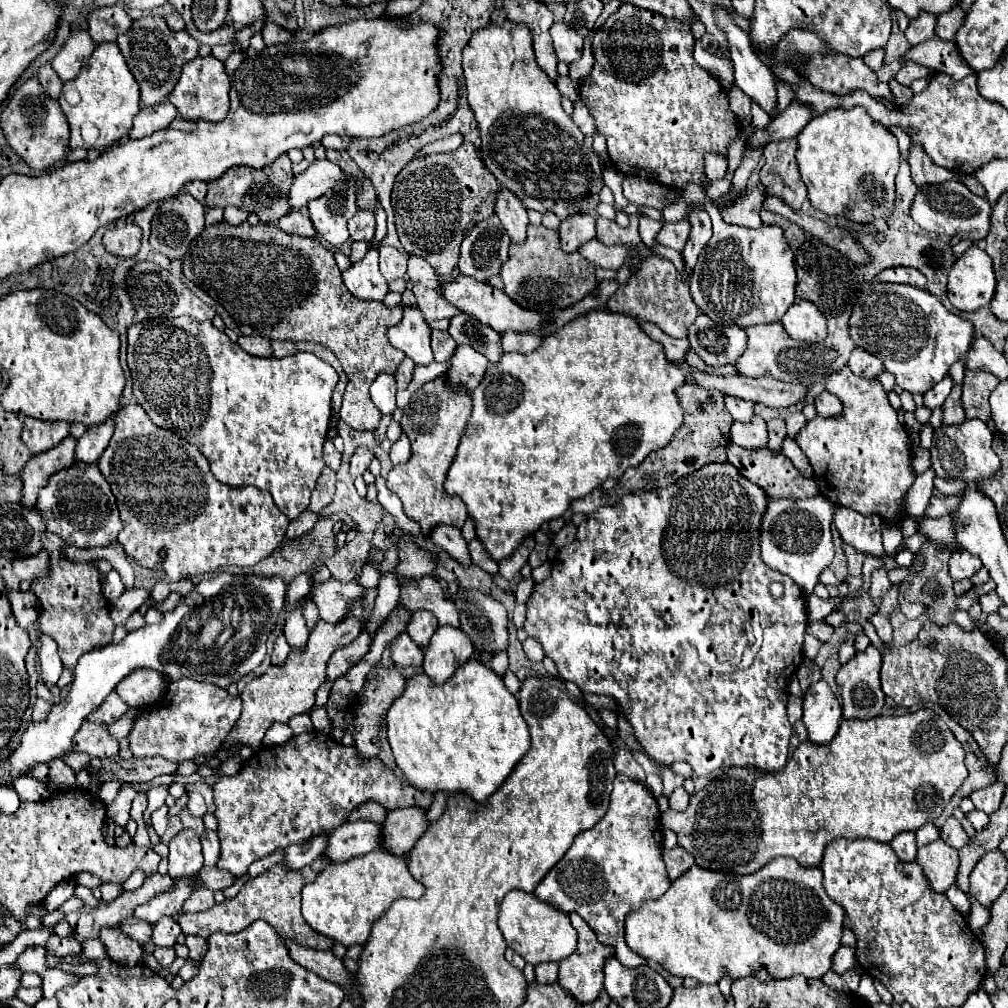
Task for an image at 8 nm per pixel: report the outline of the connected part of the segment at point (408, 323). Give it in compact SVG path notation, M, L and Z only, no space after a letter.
M405 308L403 320L395 328L389 328L387 338L391 346L405 352L405 356L411 358L417 366L427 366L433 362L429 334L431 328L427 326L419 308Z

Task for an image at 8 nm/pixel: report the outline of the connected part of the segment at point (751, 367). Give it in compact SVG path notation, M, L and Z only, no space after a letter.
M781 322L751 326L745 332L747 332L747 348L739 356L739 360L735 360L735 368L739 374L753 378L773 376L775 380L805 384L809 388L815 384L823 384L829 378L831 362L835 360L835 352L829 346L793 340L791 336L787 336Z

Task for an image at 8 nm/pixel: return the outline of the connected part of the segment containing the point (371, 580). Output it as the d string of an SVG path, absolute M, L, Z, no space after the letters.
M373 552L371 554L371 560L363 566L357 582L363 584L365 588L367 586L377 586L379 584L379 578L381 578L381 574L379 574L379 562L381 560L383 560L383 552Z

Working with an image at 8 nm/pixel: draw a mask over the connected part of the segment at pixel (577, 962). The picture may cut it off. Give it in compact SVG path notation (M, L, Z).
M571 914L571 924L577 930L577 950L559 962L559 978L557 984L565 990L571 992L571 996L575 996L575 1000L579 1000L579 1004L589 1004L591 1000L597 1000L599 992L603 990L603 964L609 956L615 954L613 948L599 944L597 936L591 932L591 928L587 928L587 922L579 916L579 914Z

